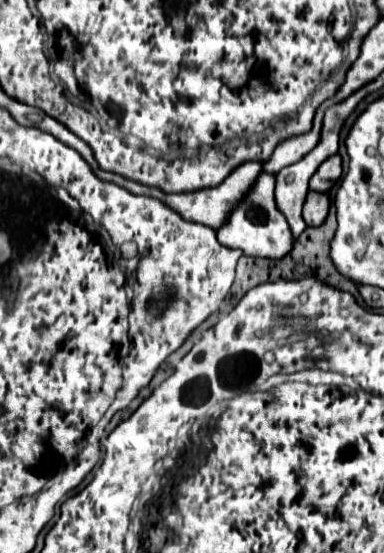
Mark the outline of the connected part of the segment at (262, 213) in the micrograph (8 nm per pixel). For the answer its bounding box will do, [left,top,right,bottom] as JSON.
[217,173,293,259]

